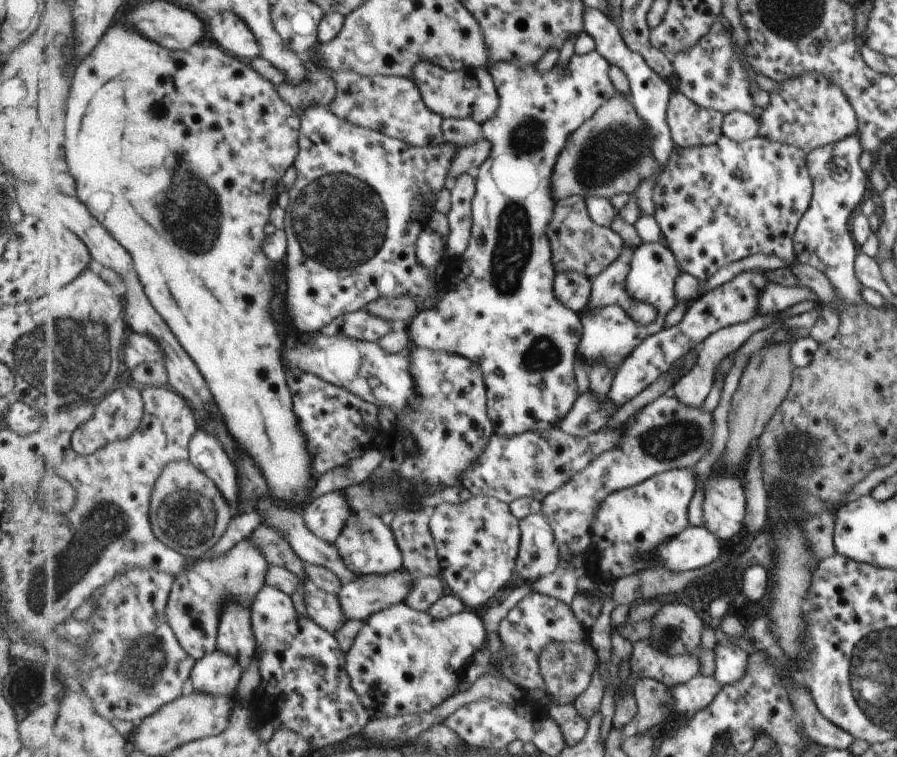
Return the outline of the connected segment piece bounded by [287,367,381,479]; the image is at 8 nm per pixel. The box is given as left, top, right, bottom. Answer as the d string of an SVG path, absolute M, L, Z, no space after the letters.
M289 367L287 376L297 416L301 418L303 432L308 438L314 462L313 478L347 464L351 458L359 458L367 449L376 448L377 430L381 426L380 408L376 404L301 367Z

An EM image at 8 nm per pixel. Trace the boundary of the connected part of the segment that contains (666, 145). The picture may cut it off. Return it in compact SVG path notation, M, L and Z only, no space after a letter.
M586 8L584 12L584 23L584 32L588 33L595 40L595 48L611 64L617 65L621 70L627 73L632 90L632 103L635 105L637 112L646 120L646 126L649 128L649 132L655 135L655 140L653 140L653 154L662 166L653 177L644 180L637 192L635 192L635 195L638 196L638 203L642 210L642 216L654 216L656 209L653 200L653 193L656 192L654 184L658 174L664 169L673 149L676 147L674 138L672 137L672 130L666 117L673 90L655 70L651 70L651 66L645 62L645 58L643 58L641 54L629 48L629 45L623 38L620 24L616 23L609 15L606 15L602 10L596 8Z

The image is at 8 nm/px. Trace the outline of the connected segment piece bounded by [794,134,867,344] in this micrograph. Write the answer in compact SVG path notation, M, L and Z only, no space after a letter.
M852 134L833 145L823 145L807 152L807 165L812 179L812 200L796 228L795 260L814 266L826 275L836 296L832 305L817 307L818 315L809 330L809 336L818 344L831 340L838 331L842 307L861 305L864 302L859 293L862 284L855 276L855 244L849 230L849 220L858 211L867 194L866 176L857 165L862 151L858 134Z

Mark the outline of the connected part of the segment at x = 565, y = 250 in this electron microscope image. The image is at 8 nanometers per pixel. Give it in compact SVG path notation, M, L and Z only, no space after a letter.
M567 197L556 204L553 220L549 225L548 237L552 242L552 259L556 274L578 272L591 280L608 269L626 249L624 238L611 227L598 225L589 214L585 197Z

